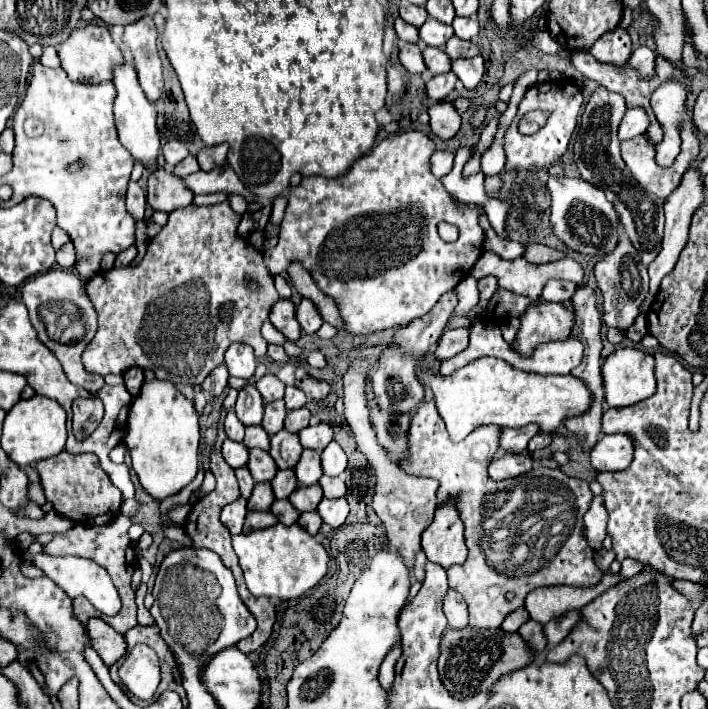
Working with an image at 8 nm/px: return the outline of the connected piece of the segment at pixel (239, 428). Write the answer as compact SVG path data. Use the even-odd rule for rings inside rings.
M230 410L230 412L226 414L224 430L226 430L226 436L228 436L228 438L232 438L232 440L236 440L236 442L242 442L242 438L244 438L244 426L242 426L240 420L236 418L234 410Z

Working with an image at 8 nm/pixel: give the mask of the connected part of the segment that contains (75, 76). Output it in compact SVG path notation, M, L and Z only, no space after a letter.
M86 24L86 26L74 28L72 36L68 36L68 40L64 44L60 44L58 56L60 56L64 72L72 80L84 80L84 82L112 80L112 66L116 66L124 60L120 48L112 42L108 28L98 26L98 24Z

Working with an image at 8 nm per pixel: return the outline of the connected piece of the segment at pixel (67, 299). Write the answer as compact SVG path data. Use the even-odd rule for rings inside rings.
M52 268L44 274L34 276L24 284L22 300L24 298L26 298L26 308L30 312L32 326L36 328L40 342L48 346L54 352L54 356L60 360L68 380L72 384L86 388L88 392L99 392L104 386L104 378L86 372L80 362L86 344L90 344L92 336L96 334L96 310L86 296L84 282L80 280L80 276L76 276L70 270Z

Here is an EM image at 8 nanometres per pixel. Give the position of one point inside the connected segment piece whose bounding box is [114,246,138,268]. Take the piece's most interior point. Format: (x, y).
(124, 258)

